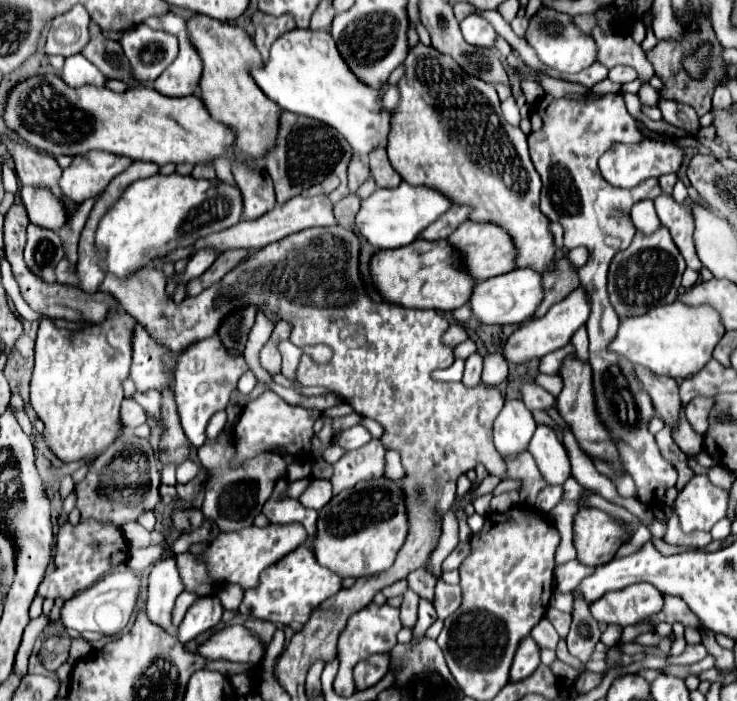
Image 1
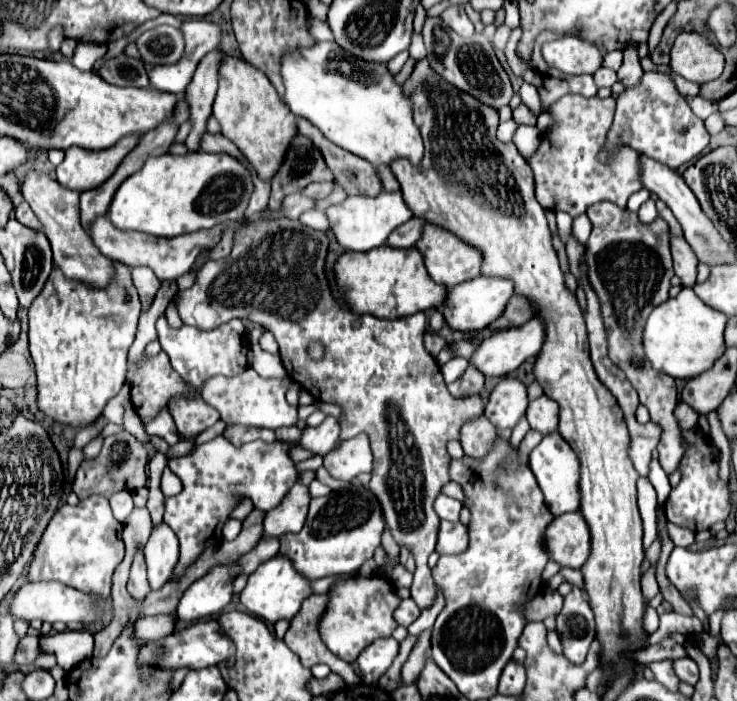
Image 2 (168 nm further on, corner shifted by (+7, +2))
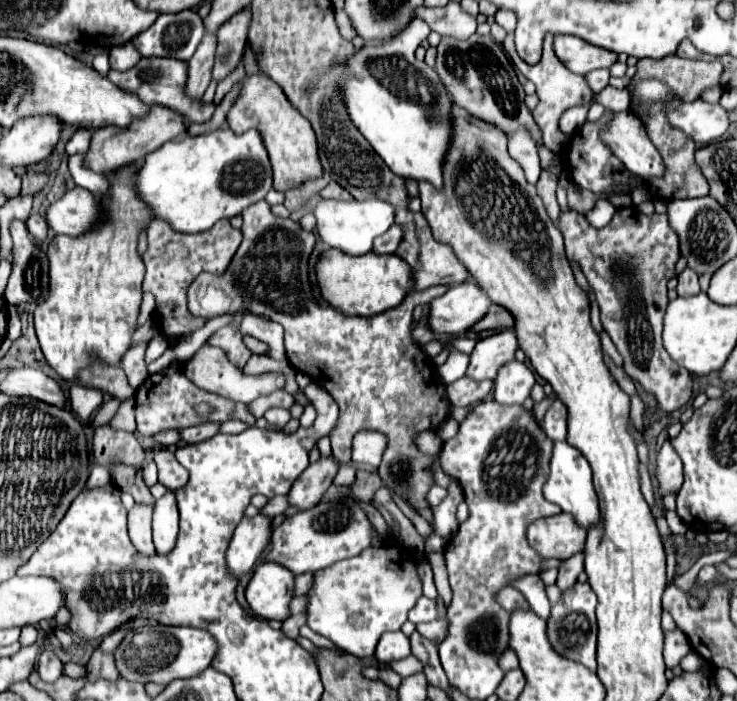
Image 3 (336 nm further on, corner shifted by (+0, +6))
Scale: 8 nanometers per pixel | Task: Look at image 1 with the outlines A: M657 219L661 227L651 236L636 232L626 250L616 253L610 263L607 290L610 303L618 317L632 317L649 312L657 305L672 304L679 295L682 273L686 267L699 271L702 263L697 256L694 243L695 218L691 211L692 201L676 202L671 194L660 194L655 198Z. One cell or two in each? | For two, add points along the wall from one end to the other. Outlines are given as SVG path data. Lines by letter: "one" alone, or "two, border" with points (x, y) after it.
A: two, border (661, 227), (663, 226), (669, 232), (669, 236), (687, 266)

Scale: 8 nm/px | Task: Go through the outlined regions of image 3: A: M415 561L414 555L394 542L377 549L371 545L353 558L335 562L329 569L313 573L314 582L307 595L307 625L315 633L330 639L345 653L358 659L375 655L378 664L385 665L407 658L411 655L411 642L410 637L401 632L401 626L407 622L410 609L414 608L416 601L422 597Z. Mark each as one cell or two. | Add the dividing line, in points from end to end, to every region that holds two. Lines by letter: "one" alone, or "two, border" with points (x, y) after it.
A: two, border (400, 630), (386, 631), (375, 645), (375, 654)

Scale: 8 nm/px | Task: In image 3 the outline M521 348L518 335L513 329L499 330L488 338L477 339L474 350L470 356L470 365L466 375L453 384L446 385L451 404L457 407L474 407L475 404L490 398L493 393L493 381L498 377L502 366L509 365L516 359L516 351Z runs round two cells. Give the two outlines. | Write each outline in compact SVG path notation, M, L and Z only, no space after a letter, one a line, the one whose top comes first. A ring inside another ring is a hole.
M513 329L499 330L488 338L477 339L470 356L470 365L465 376L474 380L491 380L498 377L502 366L516 359L516 351L521 348L518 335Z
M463 376L457 382L446 385L451 404L457 407L474 407L475 404L490 398L493 393L493 381L474 380Z

